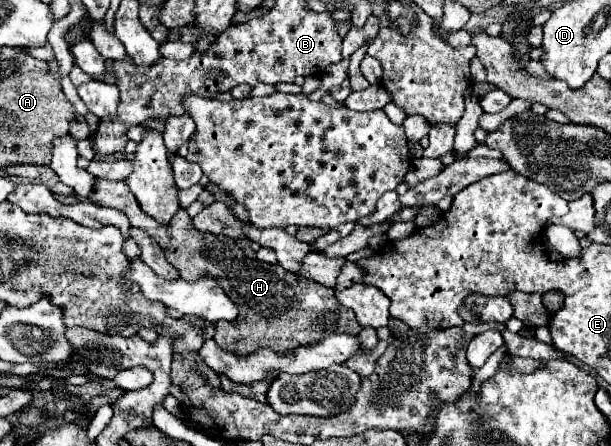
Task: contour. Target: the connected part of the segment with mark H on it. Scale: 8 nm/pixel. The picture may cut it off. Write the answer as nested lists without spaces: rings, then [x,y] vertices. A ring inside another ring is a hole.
[[[184,209],[172,217],[168,233],[172,241],[166,249],[166,259],[180,271],[180,275],[186,281],[198,281],[204,275],[216,279],[238,307],[238,317],[234,321],[216,323],[214,341],[226,351],[236,355],[248,355],[260,347],[292,351],[292,347],[312,345],[324,339],[324,335],[360,333],[356,317],[350,309],[338,303],[332,289],[320,287],[320,283],[304,283],[304,279],[296,279],[294,273],[284,271],[280,265],[248,259],[236,241],[224,239],[224,235],[214,237],[210,233],[196,231]]]

